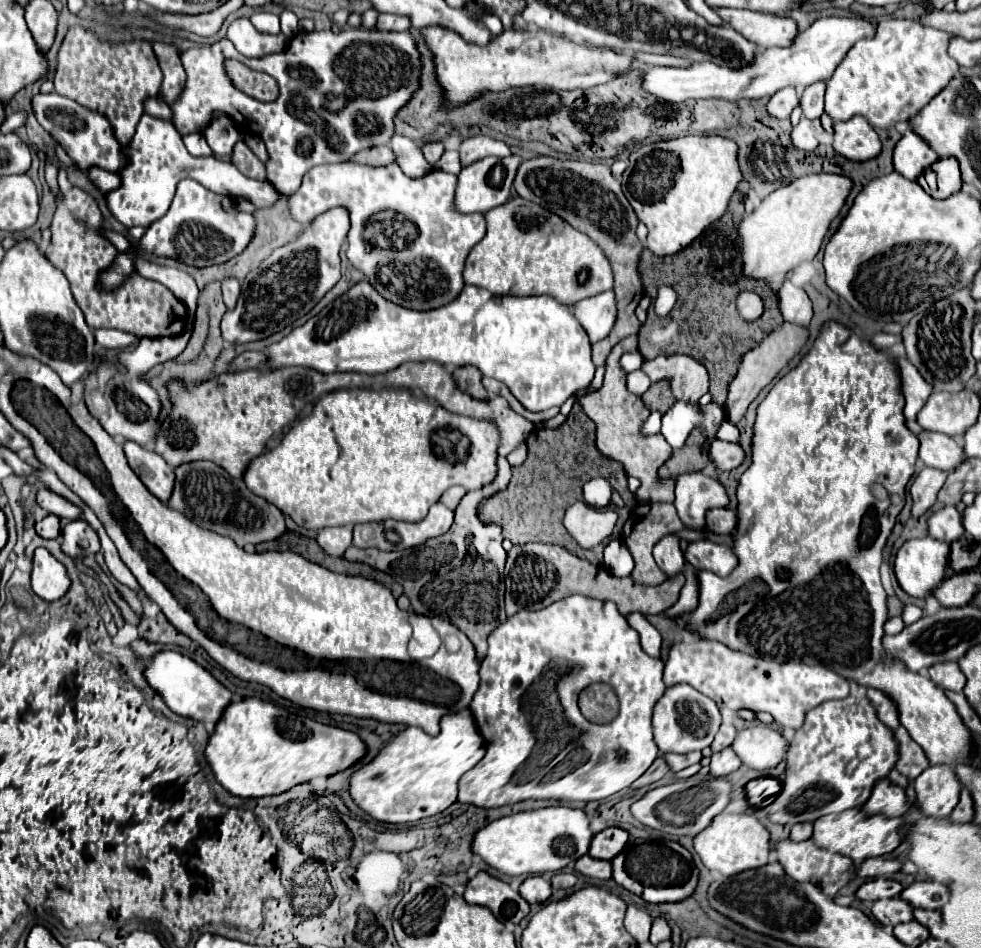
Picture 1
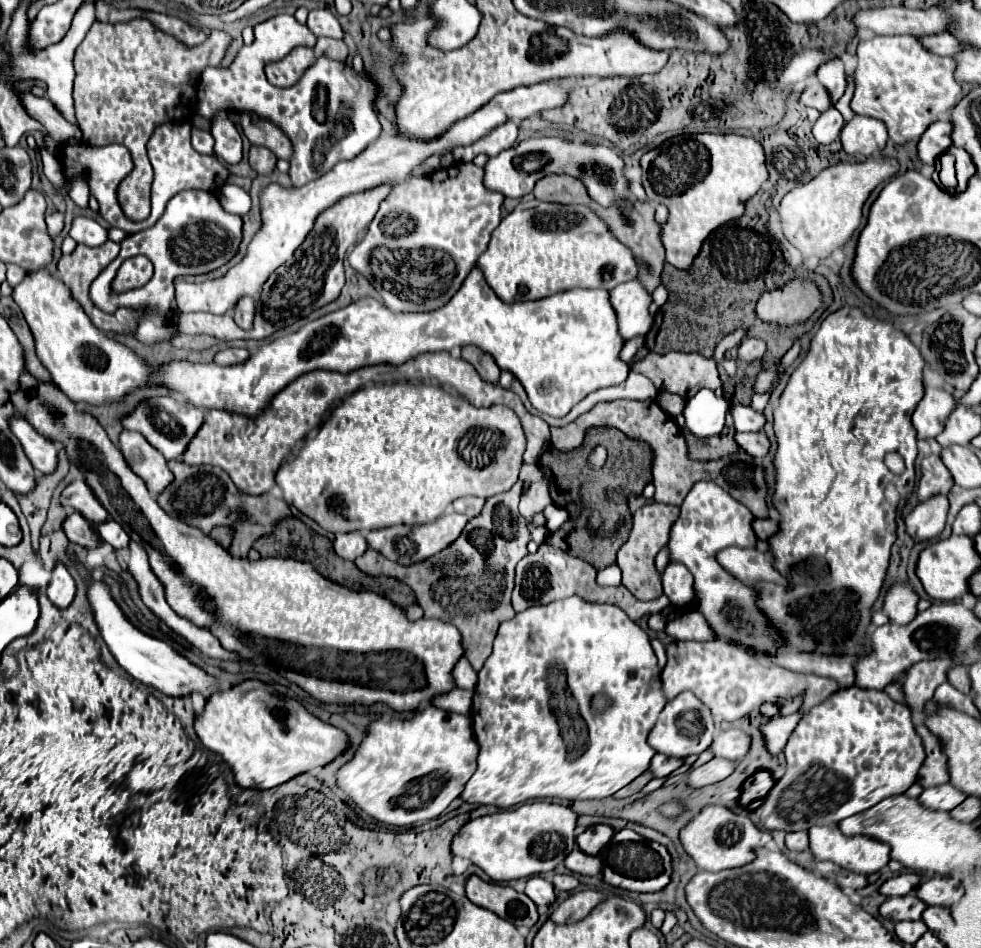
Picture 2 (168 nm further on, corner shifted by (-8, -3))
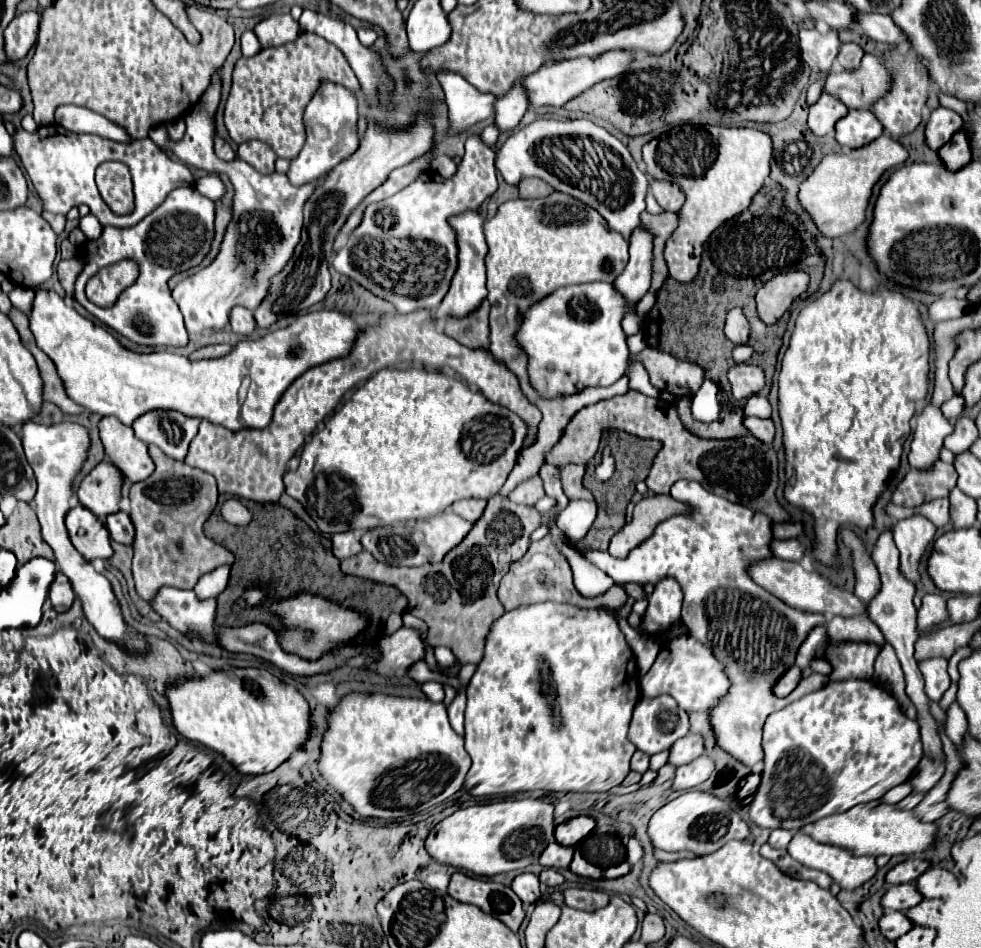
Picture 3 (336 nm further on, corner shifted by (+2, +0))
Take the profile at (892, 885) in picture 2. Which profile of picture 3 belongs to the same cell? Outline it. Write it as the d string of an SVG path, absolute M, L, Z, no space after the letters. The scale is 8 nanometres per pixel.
M918 857L906 859L906 861L898 863L894 869L888 871L888 875L886 875L886 883L900 885L900 883L916 881L928 867L930 867L930 863L924 861L924 859L918 859Z

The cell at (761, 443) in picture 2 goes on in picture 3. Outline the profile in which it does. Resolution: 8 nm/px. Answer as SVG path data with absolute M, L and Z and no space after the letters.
M746 417L744 425L748 427L748 431L752 431L752 435L764 443L770 443L776 435L776 427L772 419L760 419L760 417Z

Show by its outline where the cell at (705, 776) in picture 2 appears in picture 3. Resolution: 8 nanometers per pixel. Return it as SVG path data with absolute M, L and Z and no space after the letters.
M700 755L692 763L676 769L672 789L694 789L694 787L698 787L700 783L704 783L710 777L712 769L714 769L714 761L710 757L706 757L706 755Z

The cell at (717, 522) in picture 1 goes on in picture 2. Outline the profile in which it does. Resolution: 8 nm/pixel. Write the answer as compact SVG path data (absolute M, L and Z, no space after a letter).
M756 518L752 522L752 530L758 540L766 540L766 536L772 536L778 530L778 522L774 518Z

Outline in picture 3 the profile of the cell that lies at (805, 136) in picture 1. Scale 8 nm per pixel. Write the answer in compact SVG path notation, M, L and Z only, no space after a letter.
M822 93L820 99L810 105L810 117L808 127L814 135L832 135L834 125L838 119L842 119L848 113L848 107L830 93Z

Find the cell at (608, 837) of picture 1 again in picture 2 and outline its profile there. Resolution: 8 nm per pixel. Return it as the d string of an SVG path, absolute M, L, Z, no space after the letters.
M598 824L578 836L578 846L586 854L600 854L602 848L610 842L610 836L614 836L614 828L606 824Z

